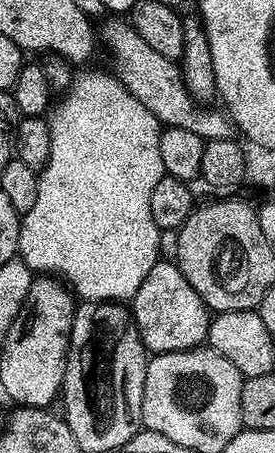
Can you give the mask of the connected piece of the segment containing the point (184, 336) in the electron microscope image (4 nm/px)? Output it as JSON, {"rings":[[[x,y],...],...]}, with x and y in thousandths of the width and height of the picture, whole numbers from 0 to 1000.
{"rings":[[[571,574],[560,592],[531,600],[531,618],[516,618],[516,636],[473,660],[480,702],[524,753],[524,770],[553,781],[600,781],[604,777],[647,777],[651,773],[716,770],[753,748],[764,687],[742,664],[691,636],[691,618],[662,609],[651,587],[625,574]]]}

